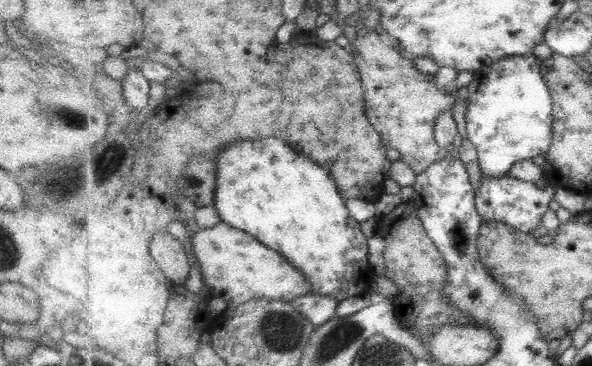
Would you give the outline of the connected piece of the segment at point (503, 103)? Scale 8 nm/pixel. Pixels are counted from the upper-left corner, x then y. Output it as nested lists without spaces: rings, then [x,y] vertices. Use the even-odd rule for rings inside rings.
[[[517,55],[475,72],[473,86],[461,93],[466,99],[466,132],[476,146],[483,176],[501,178],[514,163],[546,155],[553,144],[553,95],[540,71],[540,58]]]

